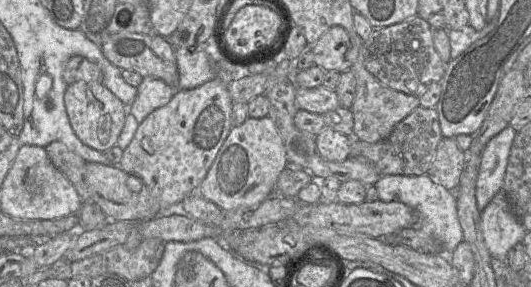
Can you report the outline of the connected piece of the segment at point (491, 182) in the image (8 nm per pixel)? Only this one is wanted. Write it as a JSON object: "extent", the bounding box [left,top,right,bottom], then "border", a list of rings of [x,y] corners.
{"extent":[475,126,515,212],"border":[[[507,126],[492,137],[481,152],[475,197],[482,212],[492,198],[502,190],[505,171],[515,129]]]}

